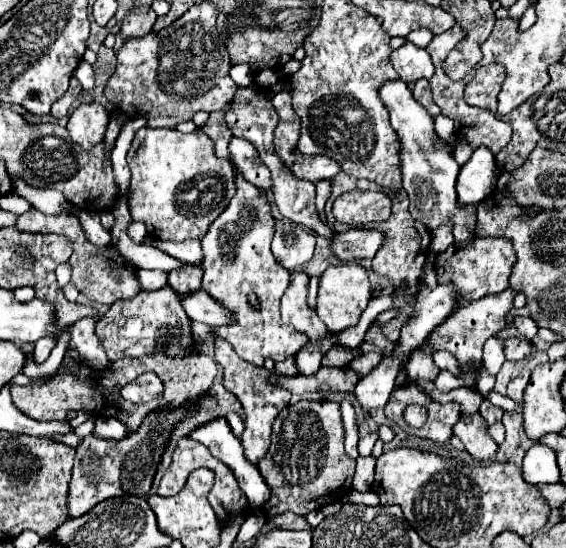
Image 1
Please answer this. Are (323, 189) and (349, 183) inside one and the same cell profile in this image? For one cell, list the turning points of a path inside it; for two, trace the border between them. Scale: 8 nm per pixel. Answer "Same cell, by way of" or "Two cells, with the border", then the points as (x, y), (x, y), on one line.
Two cells, with the border (327, 215), (324, 208), (327, 204), (327, 201), (330, 199), (330, 192), (332, 192), (332, 180)

